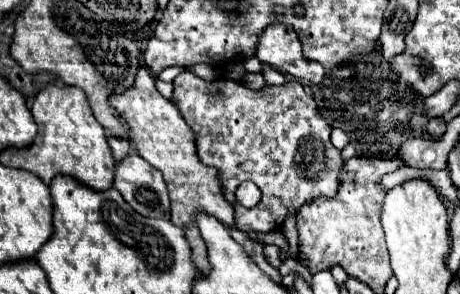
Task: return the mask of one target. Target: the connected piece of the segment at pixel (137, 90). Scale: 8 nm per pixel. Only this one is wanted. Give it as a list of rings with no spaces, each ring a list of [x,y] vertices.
[[[138,67],[134,83],[128,89],[124,89],[124,93],[112,93],[108,101],[128,123],[128,127],[130,127],[128,139],[130,139],[132,149],[142,159],[146,159],[150,165],[154,165],[156,169],[162,171],[164,181],[168,185],[170,203],[172,203],[170,219],[176,227],[186,231],[186,239],[192,247],[192,261],[198,267],[198,271],[208,273],[210,265],[206,259],[206,245],[200,239],[200,233],[194,223],[196,213],[206,211],[206,213],[214,215],[220,223],[224,223],[228,227],[234,225],[234,217],[232,217],[234,209],[226,201],[226,197],[220,189],[220,181],[216,181],[216,169],[200,163],[200,159],[196,157],[196,149],[194,149],[192,129],[186,125],[186,121],[182,119],[176,105],[160,95],[160,91],[156,89],[156,79],[146,67]]]

